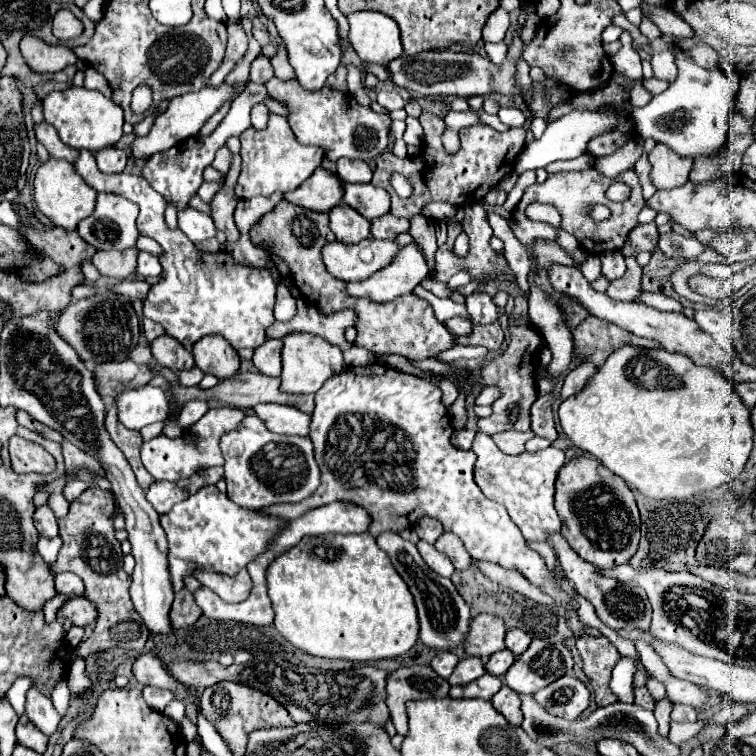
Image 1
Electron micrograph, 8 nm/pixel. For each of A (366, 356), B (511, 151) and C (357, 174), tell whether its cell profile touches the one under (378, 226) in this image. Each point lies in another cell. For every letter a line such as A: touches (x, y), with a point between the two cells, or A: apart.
A: apart
B: touches (397, 216)
C: apart

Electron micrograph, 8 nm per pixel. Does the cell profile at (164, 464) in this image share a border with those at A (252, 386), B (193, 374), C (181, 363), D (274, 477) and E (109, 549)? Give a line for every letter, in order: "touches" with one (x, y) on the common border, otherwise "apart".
A: touches (230, 405)
B: apart
C: apart
D: touches (227, 433)
E: apart

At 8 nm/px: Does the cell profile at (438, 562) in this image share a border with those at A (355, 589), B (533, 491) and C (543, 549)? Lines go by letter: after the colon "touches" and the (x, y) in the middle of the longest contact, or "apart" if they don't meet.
A: apart
B: apart
C: apart

